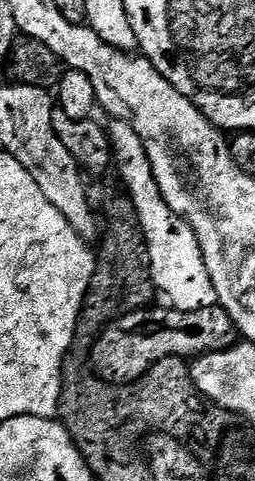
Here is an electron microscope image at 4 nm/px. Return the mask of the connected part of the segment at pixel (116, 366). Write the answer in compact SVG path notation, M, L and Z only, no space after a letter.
M220 304L200 308L199 310L156 309L147 308L121 314L102 328L88 353L88 359L94 365L93 373L101 382L107 382L113 386L129 386L130 383L143 378L150 367L155 366L160 360L165 358L193 360L201 355L211 354L213 350L225 350L239 341L238 327L234 325L230 313Z

